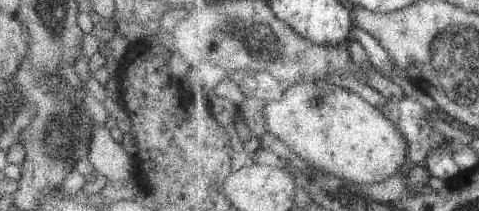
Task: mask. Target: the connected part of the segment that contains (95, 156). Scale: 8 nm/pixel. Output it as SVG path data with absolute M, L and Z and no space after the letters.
M91 123L91 137L87 145L87 158L94 172L109 181L127 181L132 177L132 157L127 155L121 144L114 141L103 126Z

